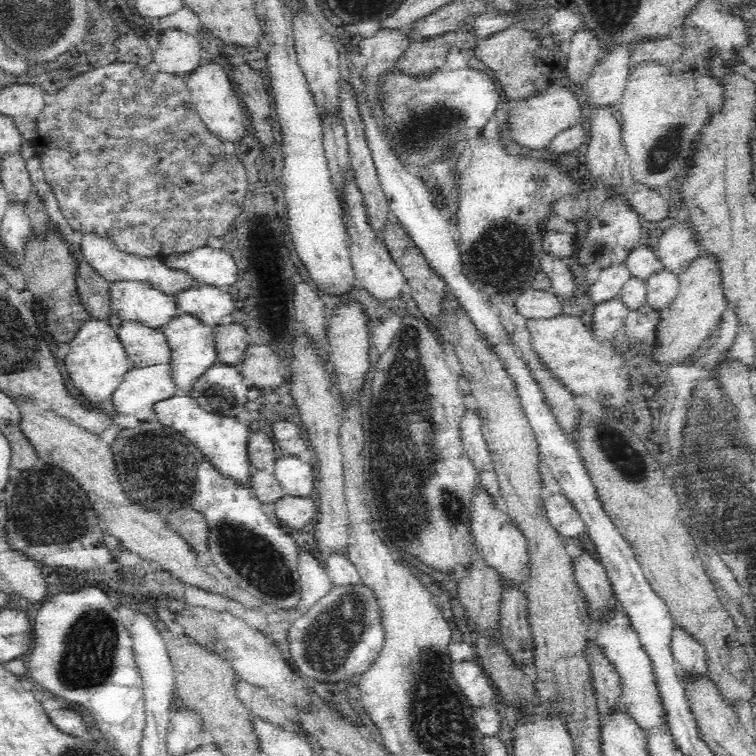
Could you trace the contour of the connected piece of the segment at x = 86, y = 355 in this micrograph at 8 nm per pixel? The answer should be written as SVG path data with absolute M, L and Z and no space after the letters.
M90 317L79 326L76 334L69 340L69 350L62 365L82 397L92 403L108 403L116 387L120 385L126 373L134 368L128 358L119 330L110 326L107 319Z

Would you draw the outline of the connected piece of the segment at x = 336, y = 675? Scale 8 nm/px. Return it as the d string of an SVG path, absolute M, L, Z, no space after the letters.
M344 583L332 586L330 591L320 600L302 612L298 620L292 620L292 626L287 632L287 645L290 663L299 674L320 682L340 682L350 680L356 674L364 674L372 668L373 662L380 656L386 642L385 617L383 607L375 588L366 583Z

